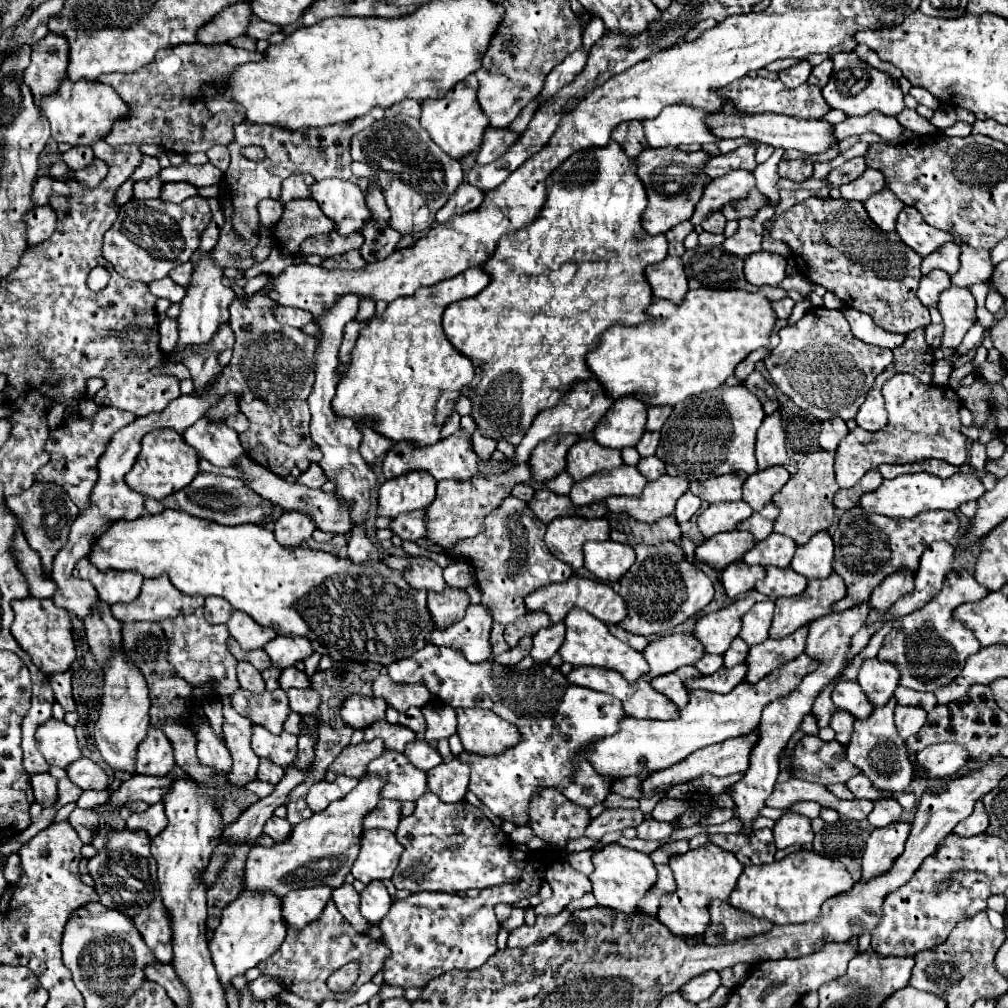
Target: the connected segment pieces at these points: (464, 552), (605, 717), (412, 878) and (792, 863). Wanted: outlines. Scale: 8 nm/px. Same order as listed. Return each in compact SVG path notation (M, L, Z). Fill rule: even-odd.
M507 497L493 513L485 517L483 533L457 541L451 549L441 549L449 557L465 559L473 565L477 585L481 591L481 603L491 611L493 619L501 625L509 625L527 613L525 597L551 583L569 579L575 571L567 563L553 557L543 541L547 525L541 523L529 505L521 499Z
M427 645L417 655L389 665L387 673L397 683L423 683L453 709L481 707L517 725L521 733L519 743L501 755L481 757L471 751L459 753L461 763L471 767L469 791L499 819L525 825L525 811L537 787L557 787L569 801L587 809L603 803L611 793L613 779L609 775L597 775L583 753L591 751L597 739L619 731L621 719L627 717L619 699L577 687L567 681L559 667L537 663L531 657L521 659L513 667L505 667L491 657L483 663L469 663L461 651L437 645Z
M431 791L417 799L415 813L401 819L395 835L405 851L391 881L397 889L407 889L411 893L463 893L469 889L481 891L495 885L515 883L525 865L511 857L509 847L503 845L509 841L507 835L497 829L479 807L473 807L467 801L443 803Z
M801 849L781 861L773 861L771 865L745 867L733 893L729 895L729 903L755 917L765 917L775 925L807 923L809 919L815 919L819 915L821 905L829 897L841 895L853 885L855 881L851 879L843 863L823 857L815 851Z

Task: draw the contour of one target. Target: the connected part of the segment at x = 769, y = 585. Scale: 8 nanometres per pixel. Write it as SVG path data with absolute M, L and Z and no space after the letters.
M767 567L765 579L755 583L755 591L767 595L769 599L779 597L797 597L805 591L807 579L803 575L797 575L791 567L779 569L779 567Z

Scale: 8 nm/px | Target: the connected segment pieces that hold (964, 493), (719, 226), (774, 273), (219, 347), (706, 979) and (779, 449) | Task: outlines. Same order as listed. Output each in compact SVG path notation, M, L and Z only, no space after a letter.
M917 473L917 475L901 475L901 477L895 477L891 481L883 481L879 489L865 493L861 497L861 507L869 513L911 519L911 517L915 517L923 511L931 511L931 509L957 511L959 505L979 499L983 493L985 493L985 487L975 473L955 473L949 479L933 477L929 473Z
M717 211L717 213L713 213L709 219L705 219L705 223L701 223L701 227L703 227L703 231L709 231L709 233L723 233L725 221L727 221L727 219L723 217L723 213Z
M759 251L745 259L743 273L745 279L755 287L779 285L785 279L785 259L777 253Z
M229 325L221 327L221 331L217 331L217 335L213 337L213 343L205 345L205 347L213 347L213 351L221 353L221 351L227 351L227 349L233 349L233 343L235 343L235 337L233 337L233 331Z
M709 971L709 973L705 973L705 975L697 975L697 977L693 977L691 981L687 981L687 983L679 989L679 993L681 993L687 1001L691 1001L691 1003L699 1003L699 1001L703 1001L703 999L709 999L719 985L721 985L719 973L717 973L717 971Z
M779 411L763 419L763 425L757 431L755 455L759 461L759 469L767 469L773 465L785 465L787 449L785 449L785 431L783 431Z

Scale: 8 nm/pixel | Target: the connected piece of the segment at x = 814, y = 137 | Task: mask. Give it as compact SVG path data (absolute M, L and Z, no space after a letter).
M709 113L705 117L705 125L717 139L735 139L735 137L747 137L749 141L765 143L771 147L781 147L781 149L797 149L803 153L823 153L831 145L839 143L833 135L833 125L827 123L825 119L819 121L805 121L805 119L791 119L791 117L781 117L781 115L727 115L727 113Z

